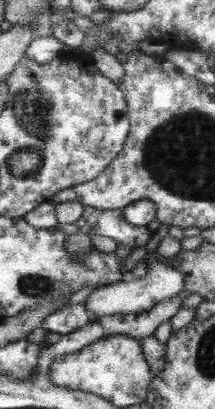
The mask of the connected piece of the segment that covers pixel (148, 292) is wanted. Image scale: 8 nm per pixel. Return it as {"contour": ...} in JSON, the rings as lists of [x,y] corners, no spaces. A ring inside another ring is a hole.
{"contour":[[[154,245],[148,248],[144,259],[148,264],[144,277],[135,279],[128,278],[112,285],[96,287],[94,291],[86,297],[84,305],[87,307],[87,310],[98,314],[99,317],[143,314],[144,312],[151,312],[165,299],[175,297],[183,292],[185,286],[184,273],[179,272],[176,268],[171,268],[165,262],[161,263],[157,259]]]}

